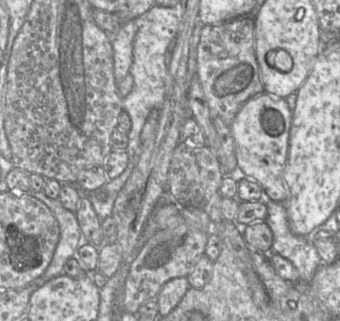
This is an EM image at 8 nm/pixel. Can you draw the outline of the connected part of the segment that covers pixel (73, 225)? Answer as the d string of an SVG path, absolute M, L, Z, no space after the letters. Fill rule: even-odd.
M30 189L25 192L43 202L51 210L60 228L60 238L49 266L39 278L29 284L40 287L45 282L64 274L65 263L75 257L80 241L86 238L83 236L76 214L65 208L58 199L48 197L43 190Z

